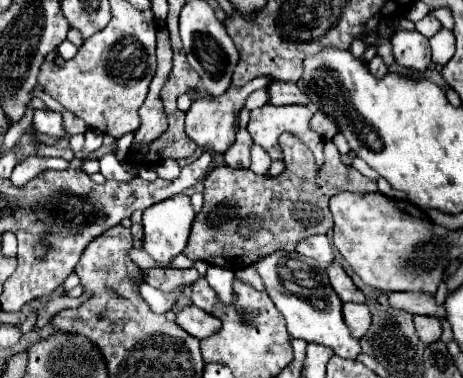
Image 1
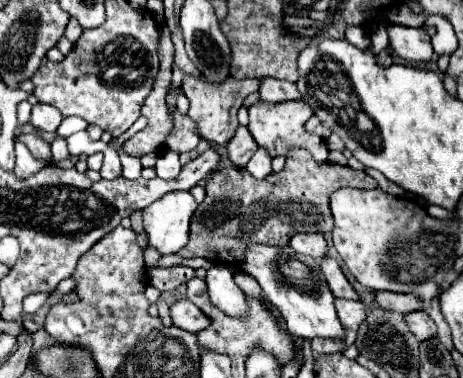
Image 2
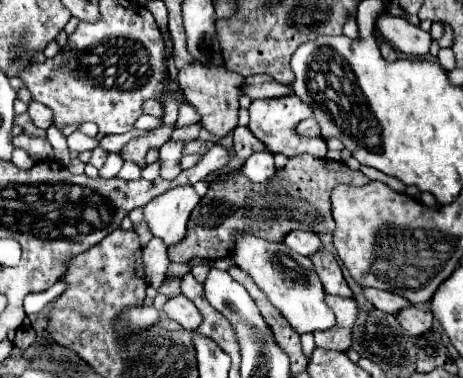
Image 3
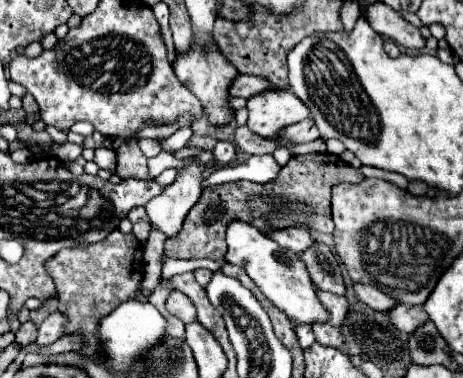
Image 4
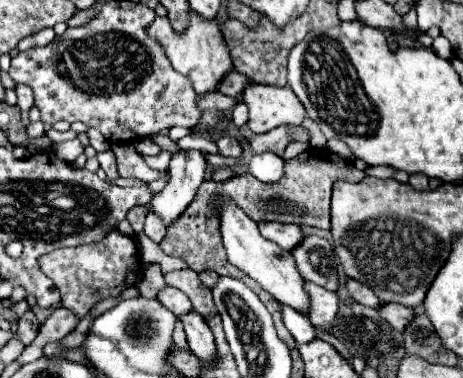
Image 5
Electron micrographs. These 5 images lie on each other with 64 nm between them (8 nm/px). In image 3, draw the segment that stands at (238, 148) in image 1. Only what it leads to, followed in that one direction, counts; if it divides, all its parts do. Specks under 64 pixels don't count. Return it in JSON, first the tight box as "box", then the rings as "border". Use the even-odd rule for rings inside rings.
{"box":[234,126,266,160],"border":[[[238,126],[234,130],[234,152],[240,160],[246,160],[248,156],[252,156],[258,150],[266,150],[264,144],[260,144],[260,140],[256,140],[256,136],[246,128],[246,126]]]}

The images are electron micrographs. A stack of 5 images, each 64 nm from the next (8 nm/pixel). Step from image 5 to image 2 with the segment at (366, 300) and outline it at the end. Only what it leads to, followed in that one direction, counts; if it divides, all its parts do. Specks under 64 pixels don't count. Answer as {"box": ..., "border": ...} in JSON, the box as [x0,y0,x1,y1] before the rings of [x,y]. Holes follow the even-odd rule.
{"box":[374,292,422,312],"border":[[[376,292],[374,300],[380,304],[380,308],[384,310],[392,310],[392,312],[414,312],[414,310],[422,310],[422,302],[412,298],[412,296],[404,296],[404,294],[396,294],[396,292]]]}

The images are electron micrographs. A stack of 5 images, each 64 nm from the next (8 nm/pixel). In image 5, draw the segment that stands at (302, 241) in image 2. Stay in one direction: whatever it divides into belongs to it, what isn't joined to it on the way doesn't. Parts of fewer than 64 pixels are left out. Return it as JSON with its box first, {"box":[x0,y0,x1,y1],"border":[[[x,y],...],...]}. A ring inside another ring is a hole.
{"box":[258,222,302,250],"border":[[[258,222],[260,234],[278,244],[284,250],[292,250],[300,240],[302,240],[302,232],[296,224],[282,224],[282,222]]]}

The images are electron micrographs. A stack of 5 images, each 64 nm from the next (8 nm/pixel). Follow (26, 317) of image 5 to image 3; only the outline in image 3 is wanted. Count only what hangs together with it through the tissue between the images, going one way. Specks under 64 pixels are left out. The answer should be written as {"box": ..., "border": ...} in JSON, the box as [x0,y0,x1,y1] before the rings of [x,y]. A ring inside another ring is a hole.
{"box":[14,326,36,350],"border":[[[22,326],[16,330],[16,338],[14,338],[14,346],[18,350],[26,350],[28,346],[32,346],[36,342],[36,332],[32,326]]]}

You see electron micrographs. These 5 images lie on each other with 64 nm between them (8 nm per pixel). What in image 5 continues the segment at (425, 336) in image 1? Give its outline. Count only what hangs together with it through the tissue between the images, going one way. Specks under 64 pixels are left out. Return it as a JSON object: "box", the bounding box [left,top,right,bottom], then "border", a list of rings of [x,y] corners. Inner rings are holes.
{"box":[378,302,414,332],"border":[[[388,302],[388,304],[382,304],[382,306],[378,308],[378,314],[380,314],[380,318],[382,318],[384,322],[388,322],[394,330],[400,330],[400,332],[402,332],[402,330],[406,328],[408,320],[412,320],[414,310],[402,306],[402,304],[396,304],[396,302]]]}

